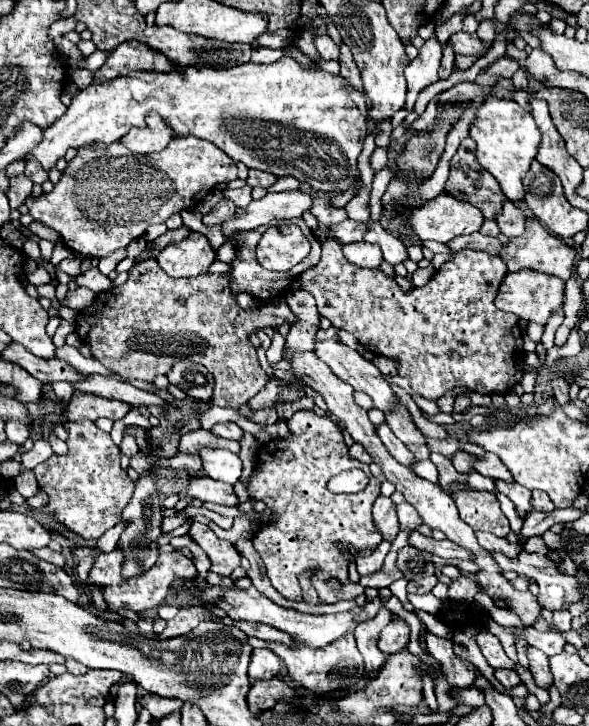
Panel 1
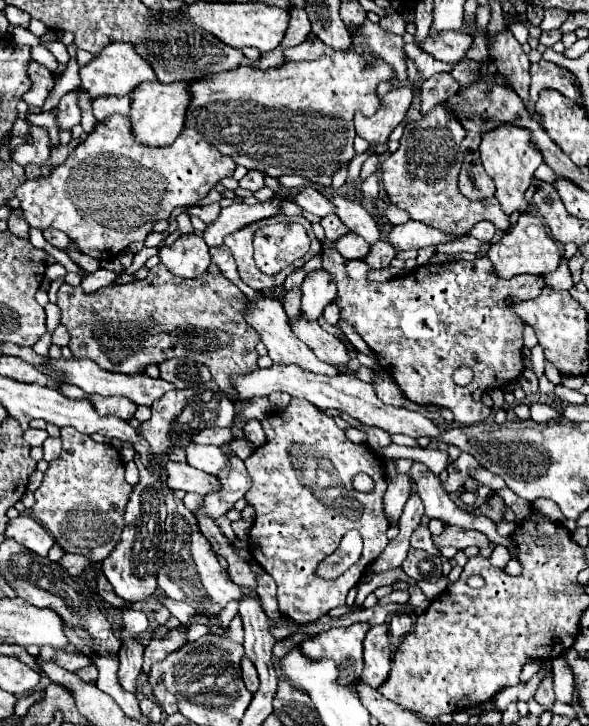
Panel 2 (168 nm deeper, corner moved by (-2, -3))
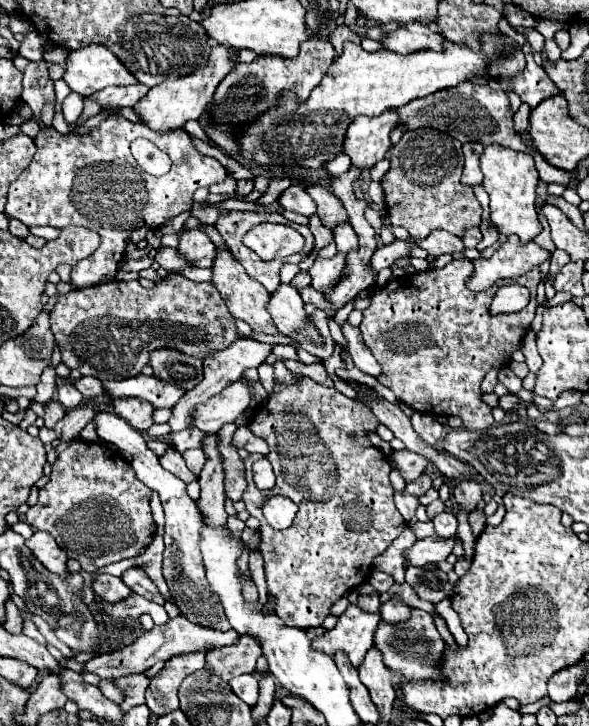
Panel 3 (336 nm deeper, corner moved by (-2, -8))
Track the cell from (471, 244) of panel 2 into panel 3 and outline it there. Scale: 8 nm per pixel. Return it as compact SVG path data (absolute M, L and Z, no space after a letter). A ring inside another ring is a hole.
M444 230L430 232L430 236L424 238L424 240L420 240L418 246L424 248L430 256L462 254L462 250L464 250L464 244L460 244L460 238L454 236L454 234L450 234L450 232L444 232Z

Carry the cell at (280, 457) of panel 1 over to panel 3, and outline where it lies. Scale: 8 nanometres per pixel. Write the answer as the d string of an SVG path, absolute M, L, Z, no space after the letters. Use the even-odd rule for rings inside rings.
M292 374L292 376L294 376L294 382L292 382L290 386L280 386L280 384L274 386L272 394L268 396L268 402L254 414L252 422L248 424L248 428L252 430L252 434L258 436L258 438L264 438L264 440L268 442L268 446L270 446L268 460L270 460L270 464L272 464L272 468L274 468L274 474L276 474L276 486L274 486L272 490L258 490L258 488L254 486L254 480L252 480L252 464L260 458L260 454L250 454L250 456L244 460L244 464L246 464L246 482L248 482L248 488L246 488L246 492L242 494L242 500L244 500L246 510L250 512L250 516L254 516L254 518L258 518L258 520L262 522L262 524L260 524L262 542L260 542L260 548L258 548L258 550L260 550L262 556L264 556L264 572L266 572L268 596L274 598L274 612L276 612L288 626L296 626L296 628L316 628L316 626L320 626L320 624L324 622L324 618L330 614L330 606L332 606L338 598L342 598L346 590L356 588L358 584L362 584L362 582L366 580L366 576L370 576L370 572L372 572L372 560L374 560L378 554L382 554L382 552L390 546L390 542L406 528L406 520L402 518L402 514L400 514L400 512L396 510L396 506L394 506L394 488L392 488L390 478L388 478L388 474L390 474L390 462L388 462L388 458L386 458L376 446L372 446L372 442L368 440L368 432L376 432L376 428L378 428L378 424L380 424L378 418L376 418L364 404L346 398L346 396L340 394L336 388L320 386L320 384L316 384L312 378L302 376L302 374ZM270 496L286 496L286 498L294 500L294 504L298 506L298 514L296 514L294 524L292 524L290 528L286 528L286 530L274 530L274 528L264 520L262 504L264 504L264 500L270 498Z

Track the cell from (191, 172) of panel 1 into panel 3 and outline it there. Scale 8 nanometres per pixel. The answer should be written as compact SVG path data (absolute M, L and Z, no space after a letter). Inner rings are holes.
M114 114L108 116L104 122L100 122L100 126L96 126L88 134L76 134L76 132L60 134L52 126L42 126L42 130L38 132L38 150L34 154L34 160L30 162L26 172L22 176L18 176L18 180L8 190L6 214L10 218L20 220L26 226L50 224L54 228L64 228L70 224L80 224L84 228L92 228L92 230L100 232L102 244L100 244L98 252L80 260L70 272L70 284L74 288L88 288L88 286L100 284L104 278L110 278L110 280L116 278L116 274L120 272L118 264L122 262L122 254L126 248L126 236L132 230L160 228L170 218L190 210L190 206L194 202L192 194L198 188L222 182L226 178L226 174L228 174L226 168L218 160L202 156L192 146L188 132L182 128L170 130L170 132L156 132L152 128L146 128L144 124L134 124L134 122L130 122L122 116L114 116ZM136 138L148 138L150 142L154 142L160 150L164 150L170 156L172 168L166 176L160 176L160 178L148 176L140 166L136 166L136 160L130 154L130 144Z

